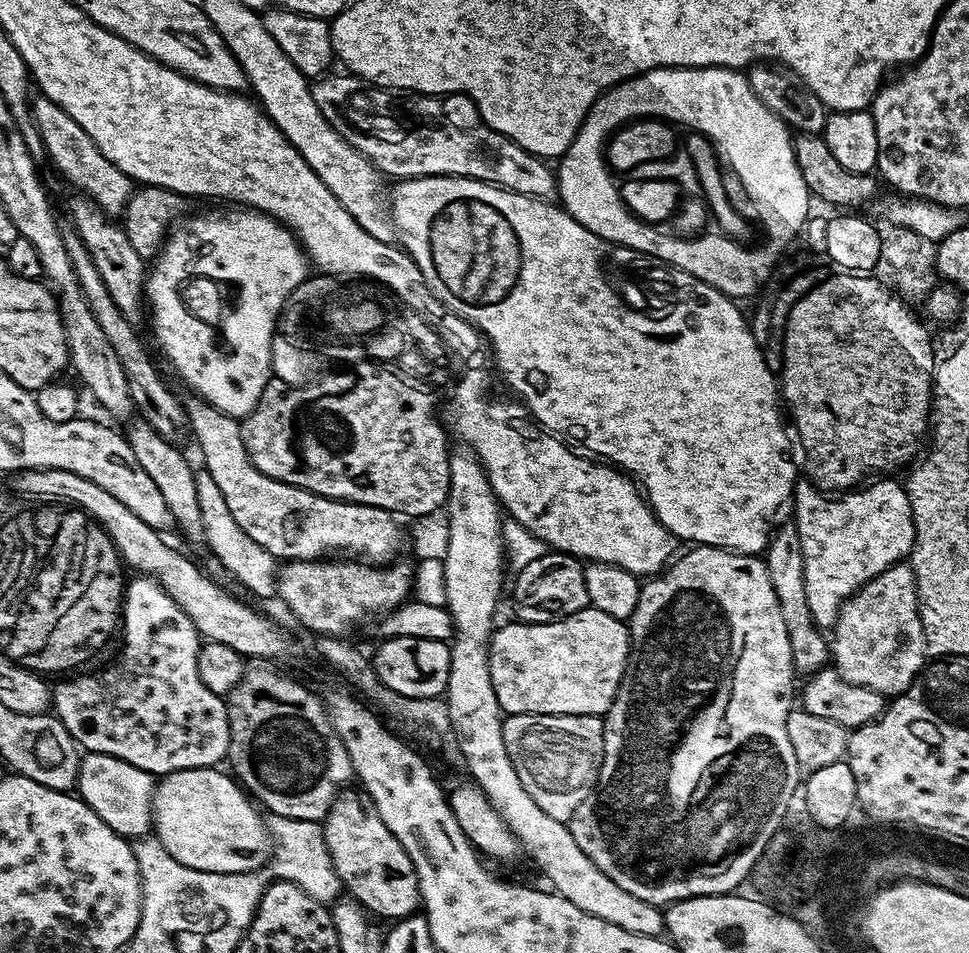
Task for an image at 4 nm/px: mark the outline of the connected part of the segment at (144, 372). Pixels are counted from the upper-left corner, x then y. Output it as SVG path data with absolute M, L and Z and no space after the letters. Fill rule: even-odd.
M61 223L60 233L62 242L66 246L66 254L70 254L70 266L74 266L74 274L78 274L78 286L98 322L102 326L102 334L106 334L106 342L118 354L118 362L122 362L122 370L128 379L128 389L132 399L132 407L138 413L139 419L145 420L159 436L169 442L180 442L186 436L188 428L187 407L168 389L166 381L160 377L160 372L144 357L140 349L140 340L136 337L133 321L128 320L114 306L114 298L110 298L110 290L106 290L106 282L102 282L102 274L98 274L98 266L94 266L94 258L86 250L82 238L76 233L71 223ZM140 411L140 412L139 412Z

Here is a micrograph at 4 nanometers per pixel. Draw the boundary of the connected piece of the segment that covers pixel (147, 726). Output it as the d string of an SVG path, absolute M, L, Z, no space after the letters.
M136 578L140 580L136 580L127 585L126 595L122 601L122 632L124 628L124 640L128 645L124 648L124 653L120 656L120 661L116 664L116 673L113 676L108 676L104 680L104 684L108 688L112 688L112 693L109 694L108 700L92 700L92 680L88 676L76 676L73 675L71 678L73 680L68 680L65 684L55 685L54 688L54 714L60 719L61 722L66 726L66 730L70 730L70 734L73 738L75 738L77 744L80 745L81 749L84 752L101 752L102 754L110 754L114 758L122 758L126 762L130 762L130 766L138 766L138 770L146 770L151 774L154 778L163 778L171 774L171 772L177 772L178 770L194 770L195 768L211 768L213 766L219 765L221 761L225 759L228 755L228 743L230 742L230 726L228 725L228 706L227 703L221 697L214 695L211 690L208 689L206 685L202 682L202 678L198 678L198 654L200 653L200 649L202 647L202 637L199 632L196 631L196 627L194 626L194 622L190 622L190 618L180 609L178 606L178 602L174 602L174 598L170 598L170 594L166 594L166 590L162 587L161 584L157 584L155 580L151 578Z

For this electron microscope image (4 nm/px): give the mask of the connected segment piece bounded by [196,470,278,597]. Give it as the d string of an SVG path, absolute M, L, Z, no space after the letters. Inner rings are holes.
M203 470L196 472L196 485L198 486L198 506L202 510L204 519L204 540L210 551L216 555L217 560L250 592L256 596L277 595L276 573L278 561L270 555L230 514L226 507L226 498L222 498L222 490L218 490L218 482L210 478L210 474Z

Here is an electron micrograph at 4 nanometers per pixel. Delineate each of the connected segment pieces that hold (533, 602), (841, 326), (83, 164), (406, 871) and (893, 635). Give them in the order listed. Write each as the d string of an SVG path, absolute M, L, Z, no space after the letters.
M548 550L544 557L517 571L514 576L516 585L512 588L512 600L516 603L515 619L522 624L558 622L589 607L584 569L579 556Z
M832 274L790 310L782 341L784 369L778 372L778 384L796 419L796 432L804 447L803 471L808 471L807 479L825 494L855 489L865 479L864 472L892 474L903 464L911 465L929 435L932 378L938 360L932 357L927 330L908 308L875 275Z
M43 94L31 97L31 121L36 124L37 132L41 135L47 159L52 159L53 166L80 191L77 193L90 198L106 214L123 213L128 199L132 197L134 181L118 170L118 166L114 166L114 162L110 162L102 150L98 150L90 134L86 134L86 130L82 130L82 126L78 126L78 122L74 122L74 118L62 110L62 106Z
M356 786L343 788L336 795L328 815L324 817L322 827L328 853L334 862L334 870L338 870L341 885L346 889L347 895L357 900L373 917L385 916L388 922L395 922L413 915L421 907L420 883L414 862L410 862L410 854L406 854L402 842L398 842L398 838L394 838L394 834L386 830L386 822L378 818L378 810L367 792Z
M911 563L890 565L849 596L840 608L830 636L833 653L849 648L844 660L835 661L834 667L854 686L875 688L888 698L905 692L926 664L920 603Z

